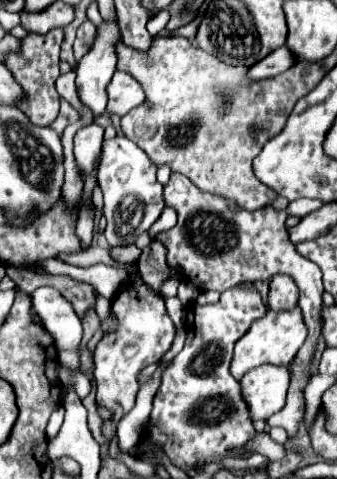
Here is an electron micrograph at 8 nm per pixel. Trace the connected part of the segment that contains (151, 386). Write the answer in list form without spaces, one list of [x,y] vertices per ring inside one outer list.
[[[163,362],[157,372],[145,382],[141,384],[141,390],[137,394],[137,404],[133,406],[131,412],[127,412],[127,416],[123,416],[123,420],[117,424],[117,436],[119,436],[119,448],[123,452],[129,452],[141,438],[145,424],[149,422],[149,412],[151,412],[151,400],[157,392],[157,388],[161,386],[161,376],[165,372],[165,368],[169,366],[169,362]]]

